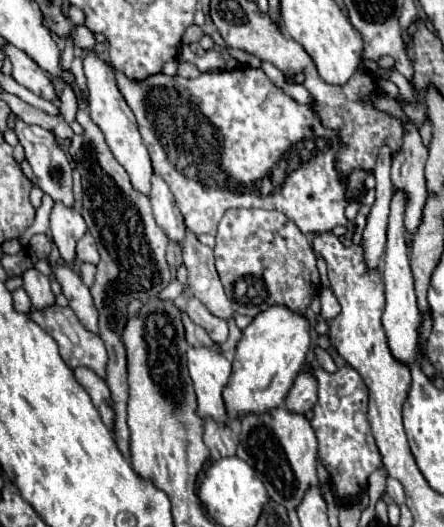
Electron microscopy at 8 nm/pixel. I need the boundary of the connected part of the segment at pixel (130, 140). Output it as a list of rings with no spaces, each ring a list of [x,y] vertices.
[[[95,51],[85,57],[83,67],[85,67],[85,77],[87,77],[87,87],[89,87],[89,115],[91,115],[93,123],[103,131],[111,153],[129,173],[133,189],[137,189],[143,195],[149,195],[151,193],[151,175],[153,175],[151,157],[149,157],[147,147],[141,141],[141,135],[137,131],[137,121],[135,121],[131,109],[125,103],[125,99],[121,97],[117,83],[113,81],[113,67],[107,65],[105,61],[101,61],[95,55]]]

